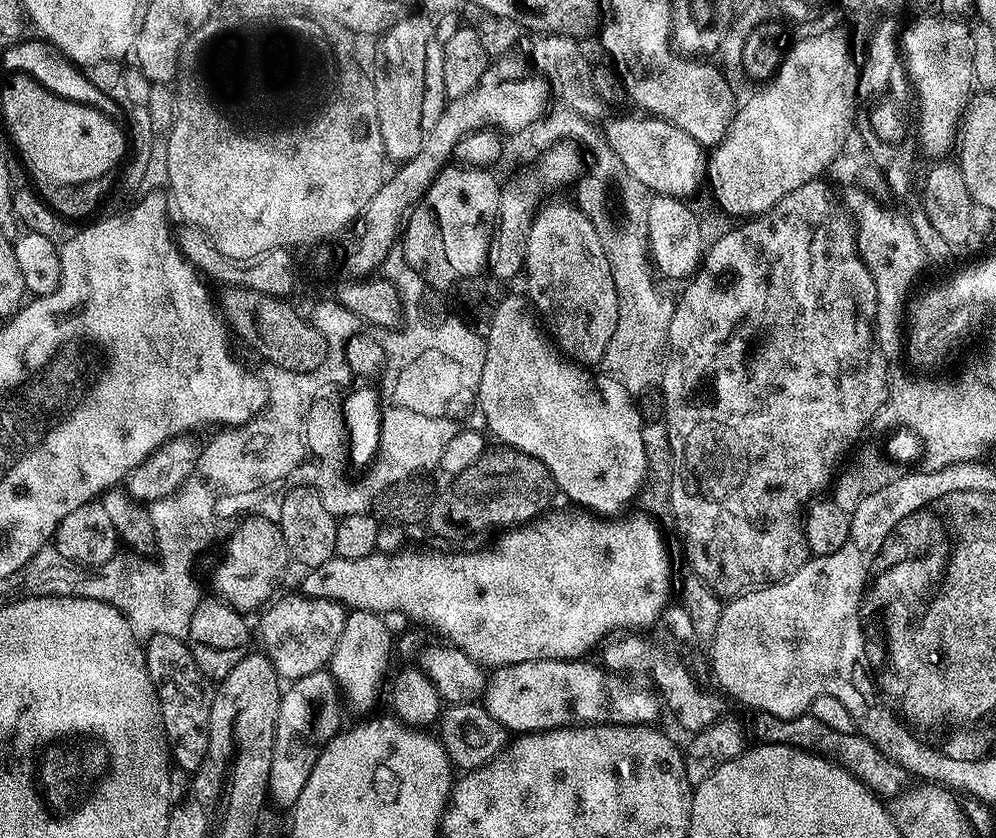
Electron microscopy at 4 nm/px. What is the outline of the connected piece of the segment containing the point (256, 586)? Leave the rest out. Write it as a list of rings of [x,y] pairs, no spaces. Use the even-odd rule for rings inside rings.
[[[252,514],[239,521],[240,529],[229,538],[228,549],[212,576],[220,591],[217,592],[219,599],[245,614],[251,614],[255,608],[263,609],[277,595],[276,587],[290,565],[286,538],[282,538],[280,525],[275,519],[268,518],[264,514]]]

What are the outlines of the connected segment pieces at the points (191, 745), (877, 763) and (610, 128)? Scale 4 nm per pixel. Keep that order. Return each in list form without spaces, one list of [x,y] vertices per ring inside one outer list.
[[[158,634],[148,639],[144,648],[144,661],[150,674],[150,682],[154,682],[154,690],[158,694],[171,763],[175,767],[177,764],[187,774],[195,774],[204,765],[208,753],[213,681],[202,674],[202,670],[198,670],[198,662],[194,662],[194,654],[187,643],[178,638],[170,638],[170,634]]]
[[[757,712],[752,724],[755,738],[762,744],[785,744],[812,752],[815,756],[825,756],[834,764],[839,764],[850,774],[854,774],[876,796],[885,802],[895,801],[909,787],[910,773],[905,768],[900,768],[886,754],[879,752],[865,736],[859,732],[842,734],[839,730],[830,730],[823,722],[818,722],[811,714],[795,716],[794,718],[778,718],[769,712]]]
[[[647,114],[635,115],[616,116],[613,120],[603,121],[602,133],[610,150],[614,150],[616,157],[624,163],[624,168],[638,178],[649,193],[691,198],[706,176],[705,149],[697,140],[690,138],[690,134],[678,130],[678,126]]]

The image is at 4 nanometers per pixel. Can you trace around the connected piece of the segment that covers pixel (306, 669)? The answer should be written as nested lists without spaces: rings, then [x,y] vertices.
[[[298,594],[290,597],[289,600],[279,600],[277,599],[263,613],[265,616],[260,620],[260,636],[264,639],[263,651],[270,658],[281,681],[291,682],[306,674],[314,674],[331,661],[334,650],[338,646],[338,638],[342,638],[346,608],[338,600],[309,600]]]

